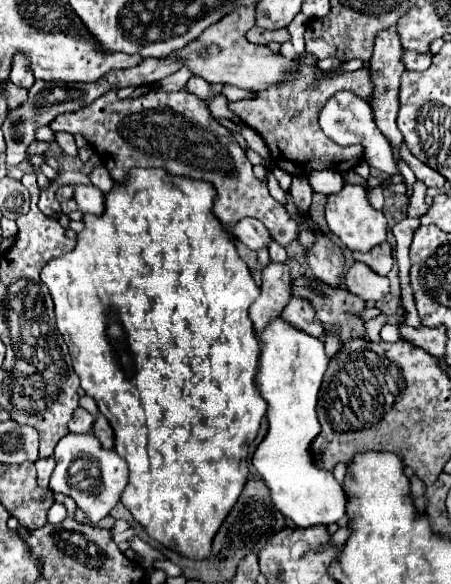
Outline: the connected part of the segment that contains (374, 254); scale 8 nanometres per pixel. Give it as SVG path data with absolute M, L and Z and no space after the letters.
M388 241L376 245L374 249L370 249L368 253L354 253L356 261L366 263L370 269L374 269L378 275L388 275L388 271L392 269L394 257L392 257L392 247Z

